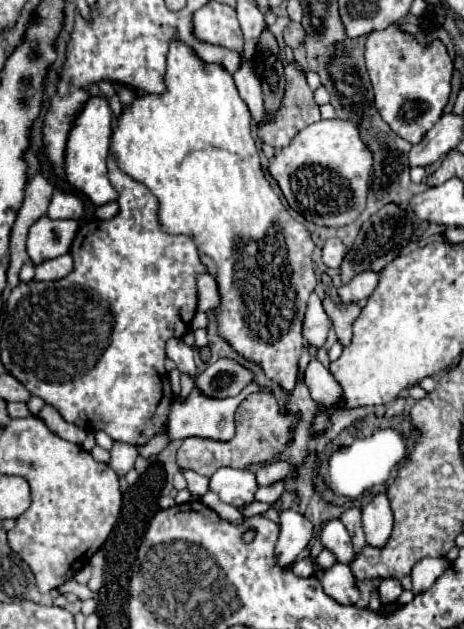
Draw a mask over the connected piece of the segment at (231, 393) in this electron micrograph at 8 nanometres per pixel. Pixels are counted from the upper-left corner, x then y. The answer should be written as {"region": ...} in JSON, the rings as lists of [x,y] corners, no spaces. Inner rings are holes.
{"region":[[[219,359],[197,377],[195,387],[207,397],[225,399],[239,395],[251,379],[253,373],[235,363],[233,359]]]}

